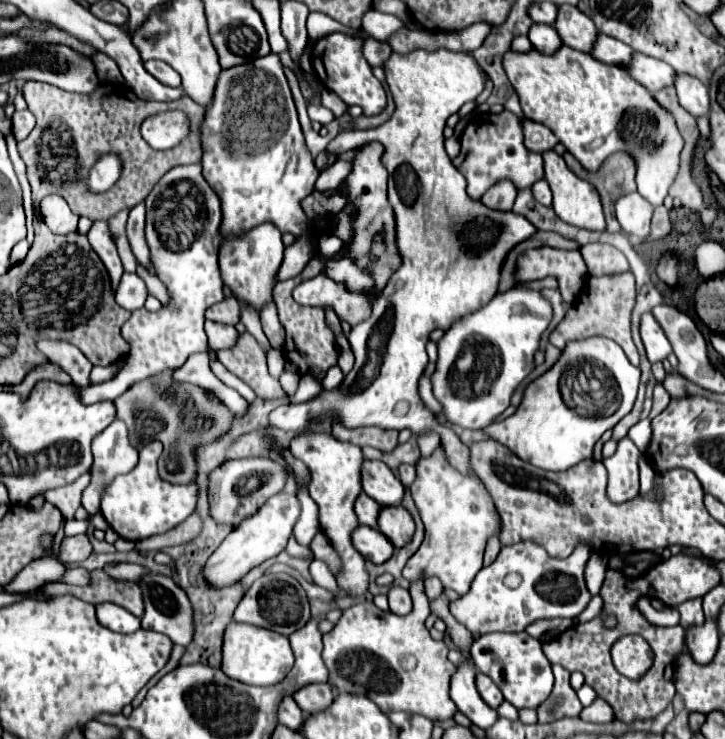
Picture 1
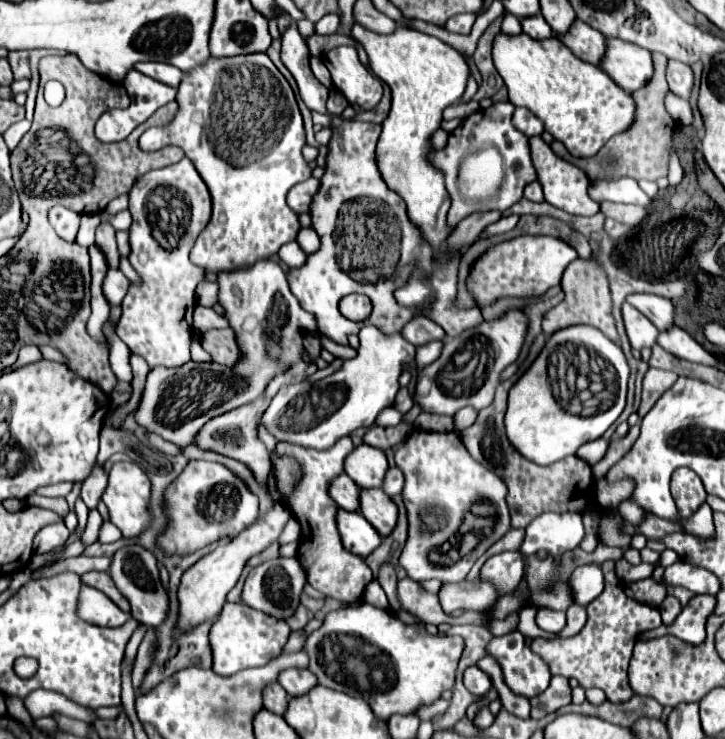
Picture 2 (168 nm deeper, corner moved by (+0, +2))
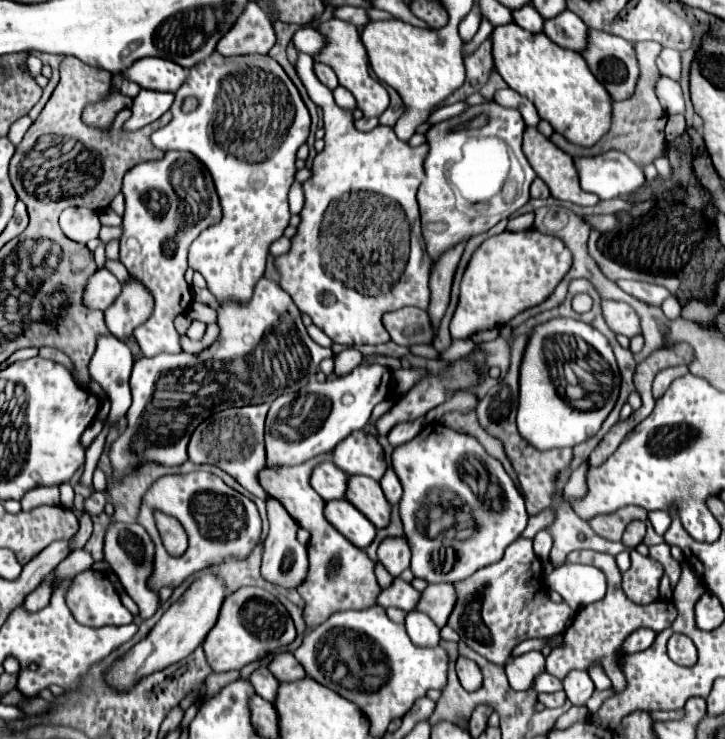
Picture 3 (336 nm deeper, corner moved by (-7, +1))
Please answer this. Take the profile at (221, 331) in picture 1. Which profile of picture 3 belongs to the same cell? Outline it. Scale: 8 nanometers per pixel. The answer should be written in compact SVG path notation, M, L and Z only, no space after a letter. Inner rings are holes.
M192 301L192 303L190 303L190 309L186 311L186 315L188 315L190 319L198 319L198 321L202 321L202 323L216 323L216 311L214 311L212 307L204 305L204 303Z

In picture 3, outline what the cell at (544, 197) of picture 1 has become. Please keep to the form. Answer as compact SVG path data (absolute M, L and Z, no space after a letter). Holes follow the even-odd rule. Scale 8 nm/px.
M536 177L534 179L534 183L532 183L532 187L530 187L530 197L538 197L538 199L546 199L546 197L550 197L550 191L548 191L548 187L546 187L546 183L544 181L540 181L540 177Z

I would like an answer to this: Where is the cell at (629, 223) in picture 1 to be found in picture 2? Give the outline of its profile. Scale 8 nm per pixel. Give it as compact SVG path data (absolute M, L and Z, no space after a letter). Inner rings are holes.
M619 178L619 180L601 180L591 184L589 196L597 202L621 202L621 204L635 204L641 208L651 206L651 198L639 188L637 180L633 178Z

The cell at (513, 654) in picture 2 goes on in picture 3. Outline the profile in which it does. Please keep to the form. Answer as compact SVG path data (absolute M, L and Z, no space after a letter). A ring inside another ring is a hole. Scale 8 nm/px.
M542 673L534 681L534 689L538 693L556 693L556 691L562 691L562 681L552 677L550 673Z

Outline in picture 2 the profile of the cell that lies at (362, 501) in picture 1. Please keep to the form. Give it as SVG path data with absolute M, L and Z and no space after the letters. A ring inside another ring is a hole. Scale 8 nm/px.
M341 474L337 476L333 482L331 482L331 488L329 488L329 494L335 498L335 502L343 508L343 510L349 510L349 512L359 512L359 486L355 486L347 474Z

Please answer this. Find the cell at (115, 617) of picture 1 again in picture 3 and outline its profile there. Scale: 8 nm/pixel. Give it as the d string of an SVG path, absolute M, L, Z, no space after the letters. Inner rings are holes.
M92 569L74 577L70 593L66 593L66 605L74 619L88 627L128 625L134 619L132 613L122 605L108 575Z

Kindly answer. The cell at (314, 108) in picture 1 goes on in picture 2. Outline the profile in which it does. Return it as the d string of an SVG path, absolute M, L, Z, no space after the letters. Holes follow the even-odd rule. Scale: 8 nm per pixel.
M331 90L331 92L329 92L329 100L327 100L327 112L329 112L329 114L339 116L339 114L345 110L347 104L349 104L349 102L345 100L345 96L339 94L337 90Z

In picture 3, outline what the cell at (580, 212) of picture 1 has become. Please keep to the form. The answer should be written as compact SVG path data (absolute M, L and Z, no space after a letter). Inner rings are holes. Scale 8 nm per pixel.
M526 127L524 131L524 145L522 145L522 151L528 159L528 163L536 169L536 175L548 185L552 197L556 199L562 199L562 201L572 201L576 205L596 205L600 199L592 193L586 193L580 189L580 183L578 183L578 173L574 169L574 163L572 163L572 157L568 153L562 153L562 149L558 149L550 139L546 139L536 127L530 129Z

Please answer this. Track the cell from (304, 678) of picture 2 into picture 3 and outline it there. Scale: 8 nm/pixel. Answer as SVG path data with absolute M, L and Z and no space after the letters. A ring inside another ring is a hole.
M280 653L274 655L274 659L268 663L270 673L278 679L278 681L298 681L306 677L306 671L302 669L302 665L292 657L292 653Z

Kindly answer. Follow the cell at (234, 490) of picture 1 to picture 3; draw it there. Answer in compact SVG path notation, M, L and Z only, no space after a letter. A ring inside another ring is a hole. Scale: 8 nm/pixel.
M196 471L186 475L166 475L154 481L152 487L142 497L142 505L136 521L148 531L156 547L154 573L150 575L150 587L154 591L162 587L176 589L190 575L206 567L220 565L228 557L246 559L252 553L252 549L260 543L260 535L262 535L262 521L256 505L248 497L228 487L220 477L206 471ZM154 509L160 509L166 515L176 517L184 525L188 533L188 549L184 551L184 555L172 557L164 549L152 515Z

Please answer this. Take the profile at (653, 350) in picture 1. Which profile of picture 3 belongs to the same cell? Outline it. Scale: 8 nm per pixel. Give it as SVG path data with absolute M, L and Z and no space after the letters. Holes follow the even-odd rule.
M602 301L602 315L606 325L620 335L634 337L640 333L640 319L636 311L624 301Z

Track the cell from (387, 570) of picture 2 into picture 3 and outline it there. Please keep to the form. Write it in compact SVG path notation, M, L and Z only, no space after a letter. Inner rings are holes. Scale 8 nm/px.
M386 537L378 545L378 561L390 571L392 577L398 577L410 565L410 547L404 537Z

